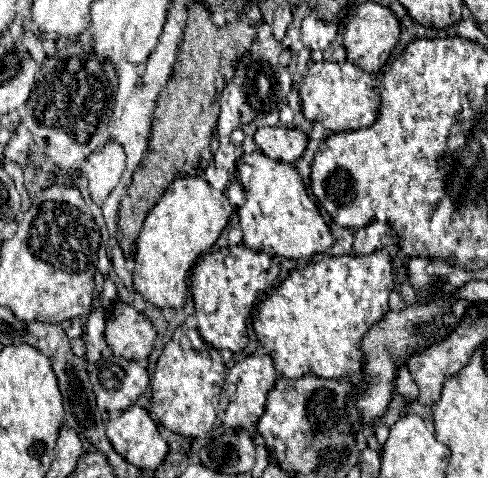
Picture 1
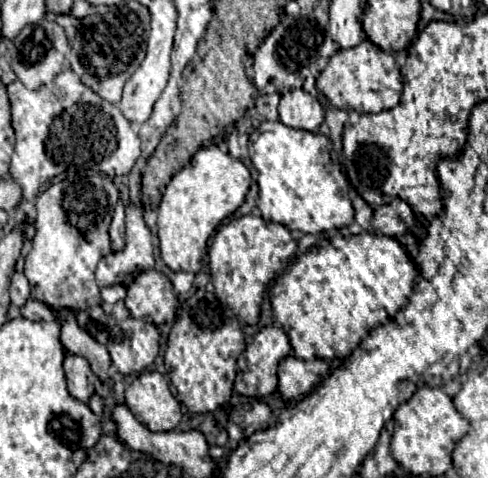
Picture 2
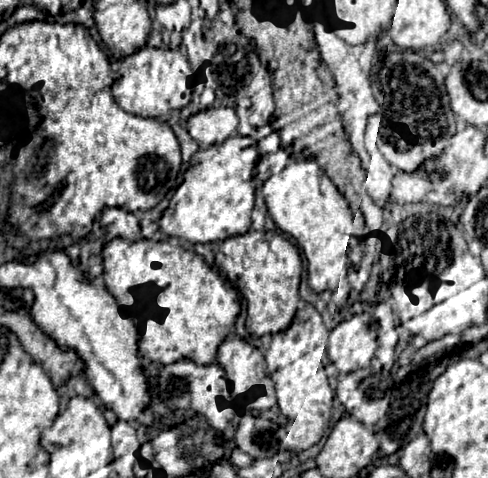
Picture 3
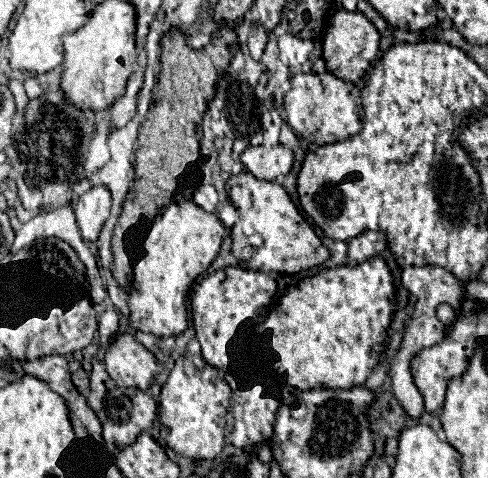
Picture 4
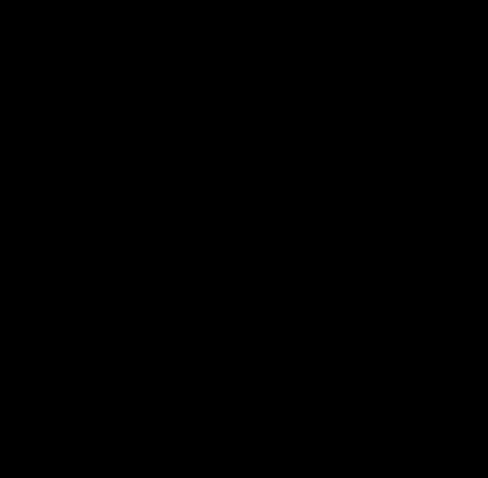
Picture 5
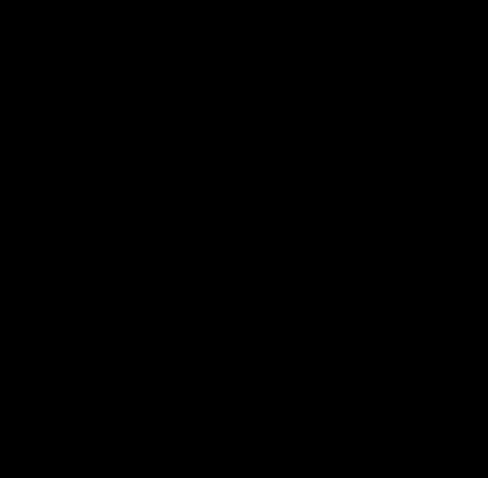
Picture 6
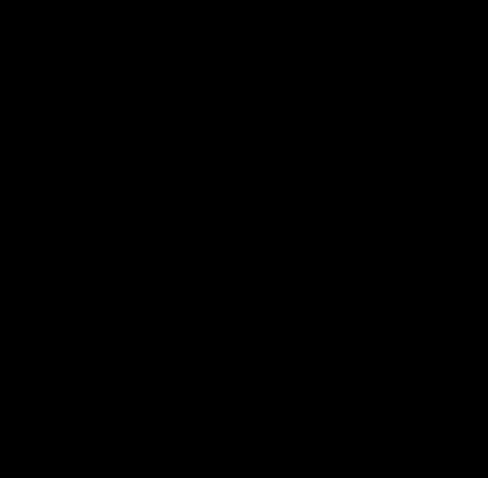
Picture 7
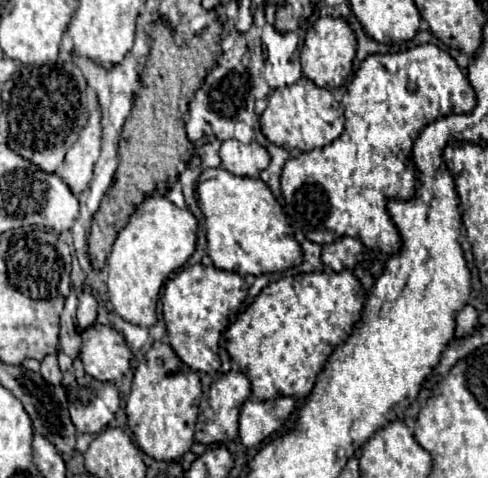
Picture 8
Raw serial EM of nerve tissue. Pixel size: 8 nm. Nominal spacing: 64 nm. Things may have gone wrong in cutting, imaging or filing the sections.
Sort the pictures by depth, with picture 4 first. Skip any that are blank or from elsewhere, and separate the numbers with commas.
4, 1, 3, 8, 2

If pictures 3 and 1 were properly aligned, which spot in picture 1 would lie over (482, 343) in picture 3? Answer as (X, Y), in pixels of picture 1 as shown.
(0, 329)

